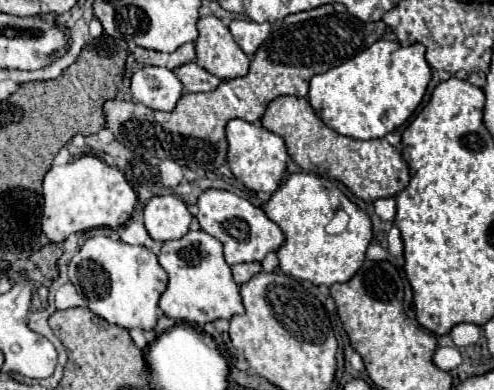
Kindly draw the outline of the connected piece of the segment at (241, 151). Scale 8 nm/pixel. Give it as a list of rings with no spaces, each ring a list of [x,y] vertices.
[[[231,120],[225,128],[227,142],[229,142],[229,154],[227,154],[227,166],[231,168],[233,176],[243,180],[243,184],[253,192],[269,192],[273,194],[279,190],[281,182],[287,178],[287,148],[285,140],[269,130],[265,130],[261,124],[251,124],[245,120]]]

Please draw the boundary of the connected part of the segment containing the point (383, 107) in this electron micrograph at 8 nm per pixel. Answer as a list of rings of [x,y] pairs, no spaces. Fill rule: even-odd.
[[[377,40],[371,48],[345,64],[313,76],[309,84],[309,102],[319,118],[341,136],[373,140],[385,138],[407,122],[421,104],[429,82],[431,66],[425,60],[423,44],[405,48],[399,42]]]

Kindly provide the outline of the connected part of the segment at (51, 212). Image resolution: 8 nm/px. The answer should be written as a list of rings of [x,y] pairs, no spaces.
[[[81,156],[67,166],[53,166],[43,180],[43,218],[41,228],[51,242],[63,242],[67,236],[91,228],[123,226],[137,204],[137,194],[125,180],[125,174],[99,160],[97,156]]]

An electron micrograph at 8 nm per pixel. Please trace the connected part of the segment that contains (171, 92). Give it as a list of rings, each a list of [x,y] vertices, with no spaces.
[[[143,66],[131,78],[133,102],[145,104],[153,110],[171,112],[183,96],[183,84],[175,72],[159,66]]]

